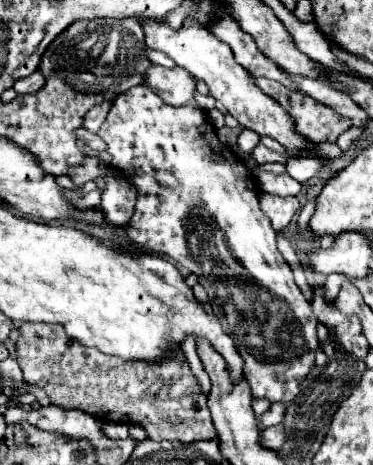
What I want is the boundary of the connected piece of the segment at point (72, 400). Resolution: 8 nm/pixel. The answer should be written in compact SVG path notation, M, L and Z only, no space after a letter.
M24 322L16 342L16 360L24 372L24 380L40 386L48 394L52 406L76 408L96 416L100 422L140 424L154 442L196 442L216 438L206 396L190 372L184 354L162 364L124 362L96 348L84 348L68 340L62 332L52 332L48 324Z

